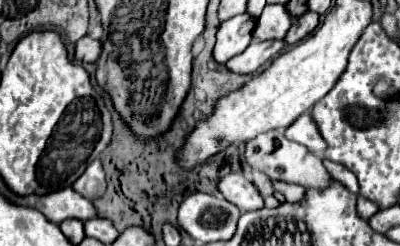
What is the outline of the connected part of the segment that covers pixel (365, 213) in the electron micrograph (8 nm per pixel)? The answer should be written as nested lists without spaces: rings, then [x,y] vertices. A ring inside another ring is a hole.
[[[358,196],[357,198],[357,212],[359,216],[363,219],[368,220],[372,215],[379,211],[378,205],[376,203],[364,199],[362,196]]]

